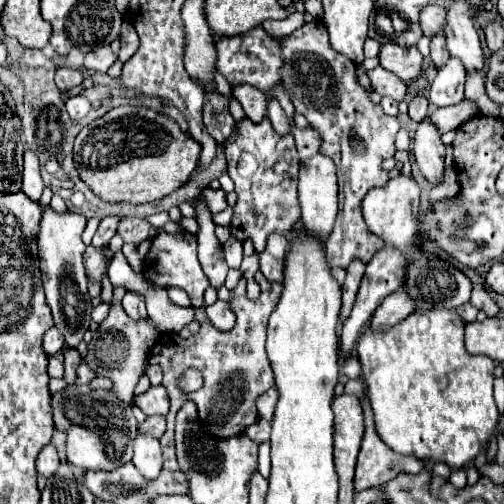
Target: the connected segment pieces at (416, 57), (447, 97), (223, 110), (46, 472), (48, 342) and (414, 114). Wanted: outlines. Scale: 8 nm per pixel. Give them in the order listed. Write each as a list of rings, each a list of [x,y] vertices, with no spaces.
[[[388,42],[380,48],[380,66],[392,74],[396,74],[402,82],[414,80],[422,72],[422,54],[416,46],[402,48],[394,42]]]
[[[450,58],[450,62],[446,62],[438,70],[438,76],[432,82],[430,102],[438,108],[446,108],[446,106],[454,106],[462,102],[464,100],[464,80],[466,80],[464,66],[460,66],[460,62],[456,62],[454,58]]]
[[[216,90],[206,94],[204,124],[210,132],[210,136],[218,142],[218,146],[222,146],[234,130],[234,120],[228,112],[228,100],[224,96],[220,96]]]
[[[52,444],[44,446],[44,452],[40,452],[40,456],[38,456],[38,464],[36,464],[38,476],[50,480],[50,478],[56,474],[58,466],[60,466],[60,458],[58,458],[58,454],[56,454],[56,448],[54,448]]]
[[[50,328],[44,334],[44,352],[48,356],[56,356],[62,352],[62,348],[64,348],[64,338],[60,338],[60,332],[56,328]]]
[[[424,96],[414,98],[410,102],[410,106],[408,106],[408,114],[410,114],[410,118],[414,122],[422,122],[426,118],[426,114],[428,114],[428,100]]]

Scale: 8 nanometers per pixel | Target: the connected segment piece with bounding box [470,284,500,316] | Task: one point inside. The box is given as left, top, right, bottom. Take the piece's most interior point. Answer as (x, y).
(479, 299)

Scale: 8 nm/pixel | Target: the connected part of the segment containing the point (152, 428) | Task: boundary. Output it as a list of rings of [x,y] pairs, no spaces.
[[[148,416],[140,426],[140,434],[152,434],[154,438],[160,438],[166,430],[166,420],[162,416]]]

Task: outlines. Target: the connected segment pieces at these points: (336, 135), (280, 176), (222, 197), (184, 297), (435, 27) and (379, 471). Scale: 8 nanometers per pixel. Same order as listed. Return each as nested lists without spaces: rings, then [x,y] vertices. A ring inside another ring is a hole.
[[[312,20],[282,40],[270,36],[262,26],[252,28],[242,36],[218,38],[216,52],[218,72],[230,86],[252,84],[262,92],[282,86],[290,96],[296,114],[302,114],[320,134],[320,154],[336,164],[338,174],[344,174],[338,226],[334,226],[326,256],[330,266],[340,268],[346,268],[354,258],[370,262],[384,242],[368,230],[362,218],[362,200],[368,190],[388,182],[388,174],[380,164],[396,152],[394,138],[400,130],[398,118],[386,116],[380,104],[368,100],[364,88],[356,82],[356,64],[330,48],[322,20]]]
[[[248,118],[236,122],[238,138],[234,144],[226,144],[228,174],[234,180],[238,202],[234,206],[234,218],[230,224],[232,236],[238,240],[252,240],[256,252],[262,252],[270,234],[288,236],[294,224],[300,220],[300,204],[296,194],[300,158],[292,134],[280,136],[268,118],[254,124]]]
[[[212,188],[210,190],[204,190],[204,198],[206,198],[208,208],[210,208],[212,214],[218,214],[218,212],[222,212],[222,210],[228,208],[226,192],[222,188],[218,188],[218,190],[212,190]]]
[[[169,287],[167,289],[168,296],[172,302],[182,307],[191,306],[191,301],[187,293],[177,287]]]
[[[438,4],[426,6],[420,14],[420,26],[422,26],[424,36],[428,36],[428,38],[434,38],[438,32],[444,32],[446,26],[448,26],[446,10]]]
[[[364,398],[362,410],[364,410],[366,432],[358,454],[354,490],[362,492],[366,488],[382,486],[388,480],[392,480],[398,472],[420,474],[424,470],[424,462],[420,462],[418,458],[400,458],[400,454],[384,446],[382,438],[378,438],[374,418],[372,418],[372,408],[368,406],[368,398]]]

